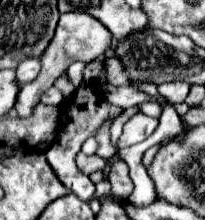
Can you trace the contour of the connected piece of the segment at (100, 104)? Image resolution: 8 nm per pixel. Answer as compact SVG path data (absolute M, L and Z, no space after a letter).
M86 86L86 88L76 90L76 94L74 94L74 98L72 98L72 102L70 102L70 106L68 106L68 110L62 112L62 116L60 116L62 126L60 126L60 132L58 132L58 140L54 140L54 142L50 144L50 148L46 150L46 158L48 158L48 164L52 166L54 174L60 178L60 182L62 182L64 186L68 186L70 192L74 192L74 194L76 194L78 198L82 198L82 200L90 200L90 198L94 196L96 188L94 188L94 184L90 182L90 178L76 168L74 158L76 158L76 154L80 152L82 142L84 142L86 138L94 136L98 124L102 124L106 118L114 118L116 114L120 114L120 108L116 108L116 106L108 104L106 100L102 100L102 96L98 96L94 88Z

